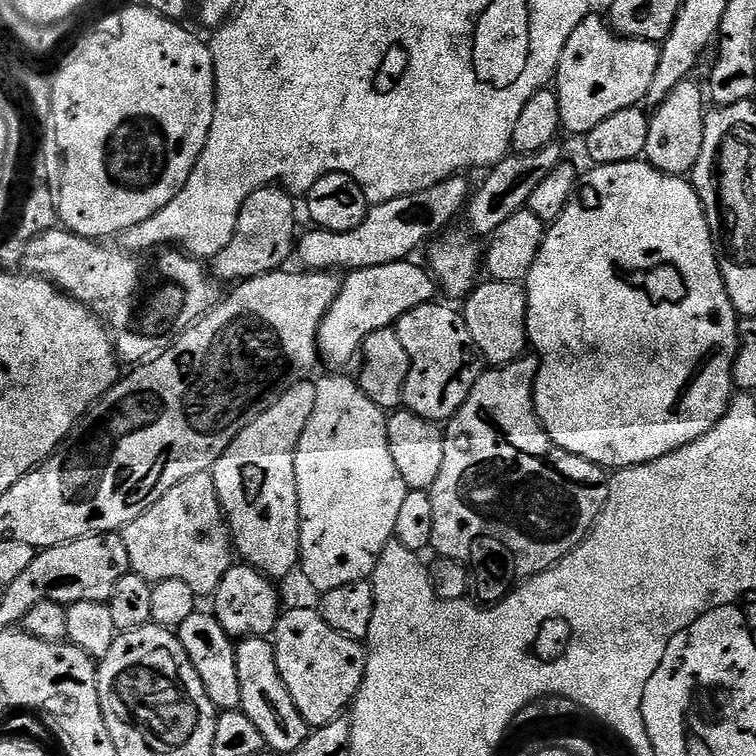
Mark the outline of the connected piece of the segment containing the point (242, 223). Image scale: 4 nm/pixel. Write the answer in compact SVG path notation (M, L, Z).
M279 186L254 190L242 206L234 238L219 254L211 257L211 275L220 282L239 282L283 269L287 265L284 263L291 256L293 259L294 249L298 244L295 203L297 204L297 201Z

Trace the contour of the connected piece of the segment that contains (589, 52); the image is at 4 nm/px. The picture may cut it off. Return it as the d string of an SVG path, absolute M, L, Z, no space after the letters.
M596 14L587 16L570 34L556 71L554 91L563 131L584 138L610 114L643 105L648 99L650 81L658 71L659 57L659 47L653 41L618 36L601 17L599 20Z

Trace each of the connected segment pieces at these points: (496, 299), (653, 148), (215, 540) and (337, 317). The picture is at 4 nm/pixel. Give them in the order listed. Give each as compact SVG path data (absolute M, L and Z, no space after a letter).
M488 278L477 283L463 301L462 315L470 330L470 338L476 344L476 351L489 365L499 366L521 359L525 355L528 343L528 294L523 283L511 284Z
M691 78L674 86L670 95L651 113L648 122L650 134L646 138L644 151L647 163L654 165L659 172L671 176L687 177L691 173L692 167L698 162L698 154L702 154L702 134L706 115L704 100L706 104L701 85Z
M211 471L190 474L190 478L178 482L178 486L170 486L170 490L166 490L158 502L151 504L142 515L134 518L134 522L123 528L122 535L131 571L149 582L178 578L178 582L186 582L186 586L190 586L190 590L194 590L200 598L215 594L222 578L234 563L232 534L228 531L228 522L220 506Z
M412 260L387 263L386 266L353 269L341 281L338 298L331 304L319 328L317 349L321 358L332 368L340 368L359 355L365 339L374 330L393 327L402 314L426 303L438 294L438 285L432 274Z

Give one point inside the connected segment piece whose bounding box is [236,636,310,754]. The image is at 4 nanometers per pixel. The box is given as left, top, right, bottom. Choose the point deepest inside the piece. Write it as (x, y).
(265, 700)

